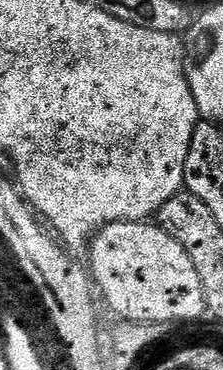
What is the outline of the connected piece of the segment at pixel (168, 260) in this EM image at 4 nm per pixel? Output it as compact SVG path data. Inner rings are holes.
M150 221L145 222L114 222L113 225L107 226L104 230L99 231L95 235L90 247L91 262L89 261L89 270L93 275L94 285L97 287L98 293L107 301L107 306L118 317L125 322L166 322L174 324L174 322L195 322L207 310L207 301L205 300L205 292L201 288L201 276L197 276L197 268L193 268L193 260L189 260L189 252L185 252L185 248L181 248L181 244L177 244L177 240L169 232L165 232L158 224L152 224Z

